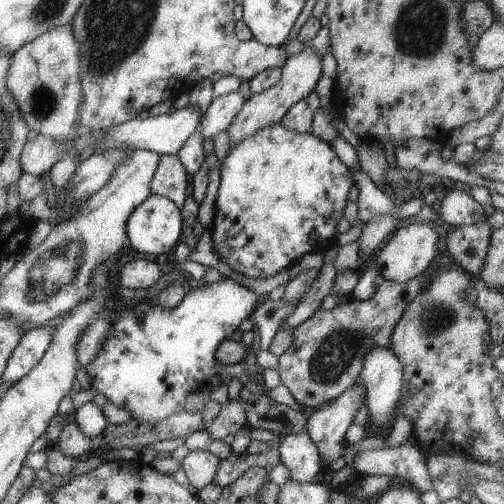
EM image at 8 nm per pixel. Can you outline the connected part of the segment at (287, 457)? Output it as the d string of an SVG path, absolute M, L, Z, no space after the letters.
M306 431L281 437L279 455L293 481L309 483L321 477L322 458Z

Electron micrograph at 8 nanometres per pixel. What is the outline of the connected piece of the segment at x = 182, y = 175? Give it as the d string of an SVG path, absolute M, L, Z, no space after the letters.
M177 155L160 157L156 172L150 181L150 188L152 195L166 197L182 209L190 194L190 175Z

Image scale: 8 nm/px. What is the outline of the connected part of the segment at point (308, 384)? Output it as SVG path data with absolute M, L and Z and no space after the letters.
M433 264L421 275L405 283L385 281L377 287L367 301L354 300L344 305L344 299L329 311L320 308L293 330L290 348L279 356L279 375L302 408L319 408L321 404L333 402L344 391L360 381L364 357L376 347L389 347L390 337L396 323L409 302L427 285L435 271Z

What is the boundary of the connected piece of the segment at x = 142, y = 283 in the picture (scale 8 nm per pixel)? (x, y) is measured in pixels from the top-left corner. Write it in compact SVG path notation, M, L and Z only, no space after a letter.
M138 258L120 269L120 284L132 290L148 290L163 275L157 262Z

